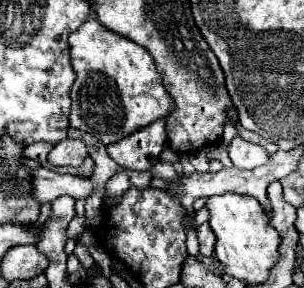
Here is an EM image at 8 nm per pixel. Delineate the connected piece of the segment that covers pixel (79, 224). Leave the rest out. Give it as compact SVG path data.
M73 217L71 219L71 223L69 223L69 227L67 227L67 237L69 239L77 239L81 233L85 231L85 217Z

